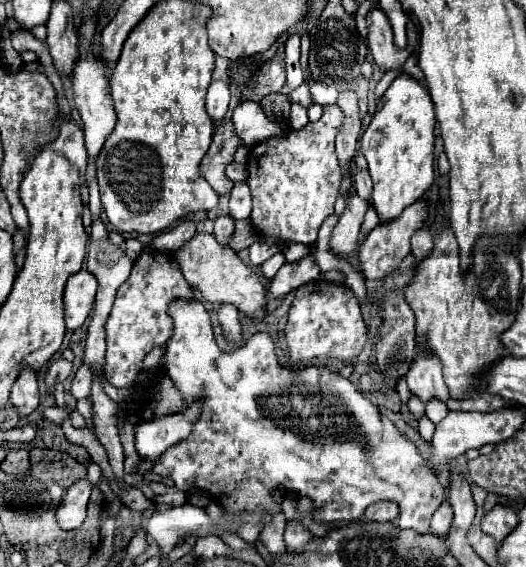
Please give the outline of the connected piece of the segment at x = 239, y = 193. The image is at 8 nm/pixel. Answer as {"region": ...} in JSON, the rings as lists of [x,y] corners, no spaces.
{"region":[[[236,182],[230,192],[230,216],[234,220],[250,218],[252,212],[252,196],[246,182]]]}

